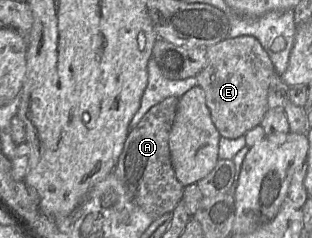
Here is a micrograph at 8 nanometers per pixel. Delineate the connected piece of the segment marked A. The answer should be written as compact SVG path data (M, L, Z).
M170 96L146 112L136 127L130 130L113 172L122 182L128 197L153 219L173 212L185 188L177 179L169 148L178 101L179 98Z

